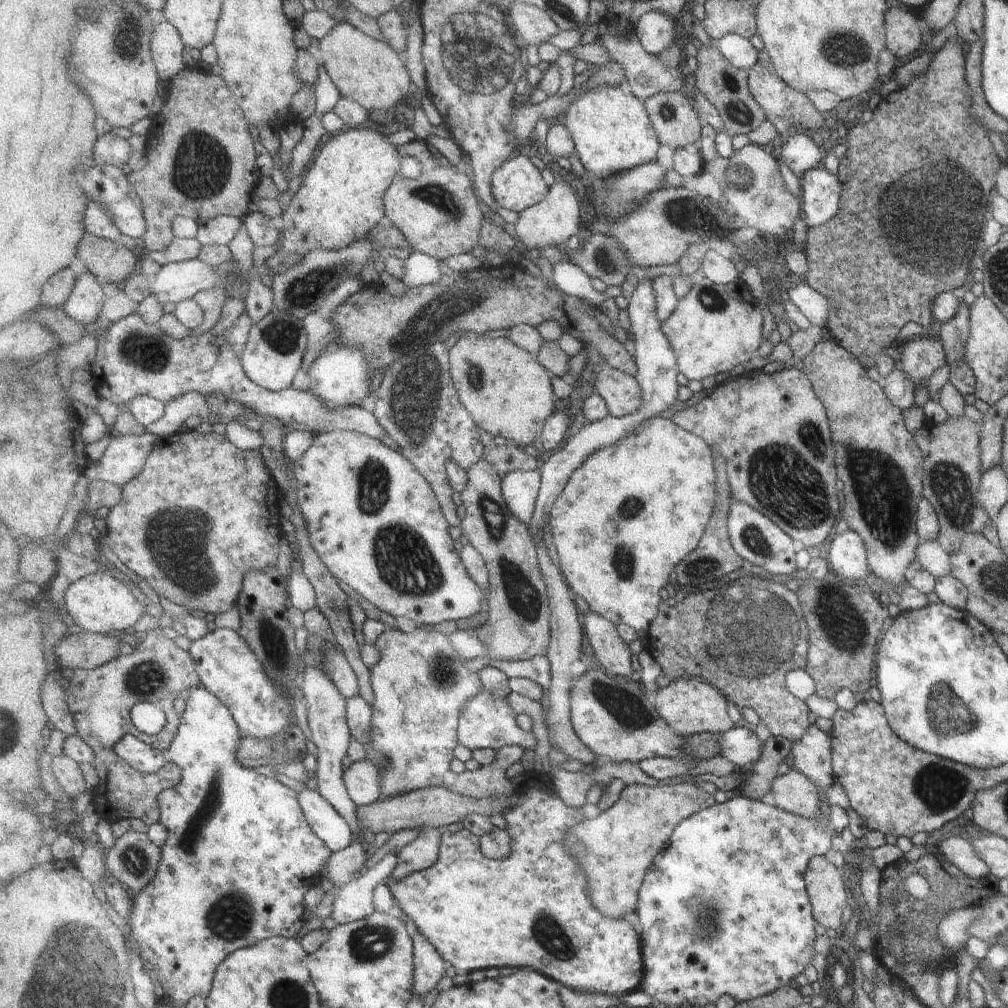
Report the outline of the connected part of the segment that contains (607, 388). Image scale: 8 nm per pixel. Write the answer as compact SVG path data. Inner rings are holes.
M606 366L598 373L596 387L613 417L632 415L642 408L642 386L636 377L622 370Z

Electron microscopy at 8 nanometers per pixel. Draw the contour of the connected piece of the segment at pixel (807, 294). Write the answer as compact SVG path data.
M805 283L787 285L785 296L811 325L823 327L824 322L832 315L828 300Z

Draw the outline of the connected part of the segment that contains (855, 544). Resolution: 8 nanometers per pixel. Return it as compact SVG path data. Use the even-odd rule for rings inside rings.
M849 528L829 542L827 558L832 568L831 572L847 580L862 579L870 572L863 541Z

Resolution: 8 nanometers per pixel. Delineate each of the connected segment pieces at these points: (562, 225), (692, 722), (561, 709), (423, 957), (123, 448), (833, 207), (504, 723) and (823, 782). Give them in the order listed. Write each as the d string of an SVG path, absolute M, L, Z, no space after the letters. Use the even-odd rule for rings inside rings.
M565 182L553 184L550 193L543 202L527 208L519 214L514 230L522 244L529 248L543 250L547 247L564 245L571 236L583 234L581 230L581 204L575 196L575 190Z
M699 677L676 679L666 687L661 687L653 696L654 705L659 714L679 733L685 737L703 733L722 735L731 730L735 724L727 712L729 700L713 685Z
M543 533L540 535L540 538L538 540L537 548L538 548L538 557L539 557L539 562L540 562L540 567L543 573L543 578L546 581L546 585L548 588L548 594L550 595L550 609L551 609L551 614L550 614L550 625L551 625L551 630L552 630L552 635L551 635L551 640L550 640L550 645L549 645L549 652L547 654L548 659L550 660L551 666L552 666L552 685L550 686L550 696L549 696L549 701L550 701L550 707L549 707L549 716L547 722L549 722L549 727L552 728L552 733L554 734L553 741L551 744L555 743L556 747L559 747L564 753L567 753L572 759L577 759L583 762L586 766L592 765L596 760L599 759L599 757L591 750L582 740L579 738L579 735L576 733L575 727L573 726L572 723L572 700L571 700L571 692L572 692L572 687L574 686L574 682L576 679L571 676L571 668L573 668L573 664L575 664L575 660L579 660L579 656L581 656L581 644L583 644L583 617L581 616L581 611L577 609L577 606L575 605L574 597L573 597L573 590L571 590L570 586L568 585L568 582L566 581L566 578L562 574L561 567L557 568L553 562L551 562L551 556L549 556L549 552L547 552L547 546L542 542L541 536Z
M412 929L414 939L414 992L422 999L427 996L443 978L449 962L437 947L418 929Z
M149 432L144 435L112 433L99 462L87 465L86 477L91 481L107 481L123 487L143 472L158 439L157 435Z
M817 167L804 170L799 183L798 199L806 228L821 226L837 212L841 182L825 168Z
M482 687L482 691L476 694L462 710L462 718L458 726L460 744L470 751L479 749L493 749L495 751L511 745L522 746L535 750L538 745L536 734L523 730L519 726L518 714L509 706L506 697L503 699L490 690Z
M814 724L805 734L791 743L789 764L792 770L806 775L821 790L826 791L834 783L830 761L830 738Z

